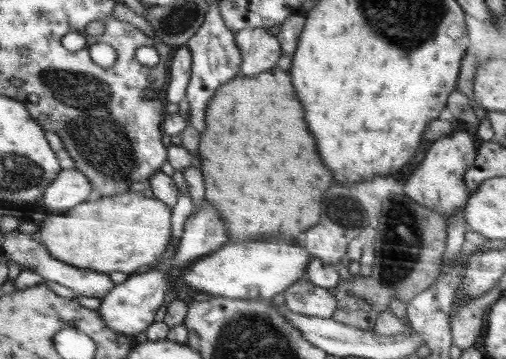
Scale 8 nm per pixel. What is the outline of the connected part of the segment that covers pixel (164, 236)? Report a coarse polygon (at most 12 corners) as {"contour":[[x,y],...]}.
{"contour":[[131,190],[54,212],[55,258],[136,274],[167,254],[173,209]]}

